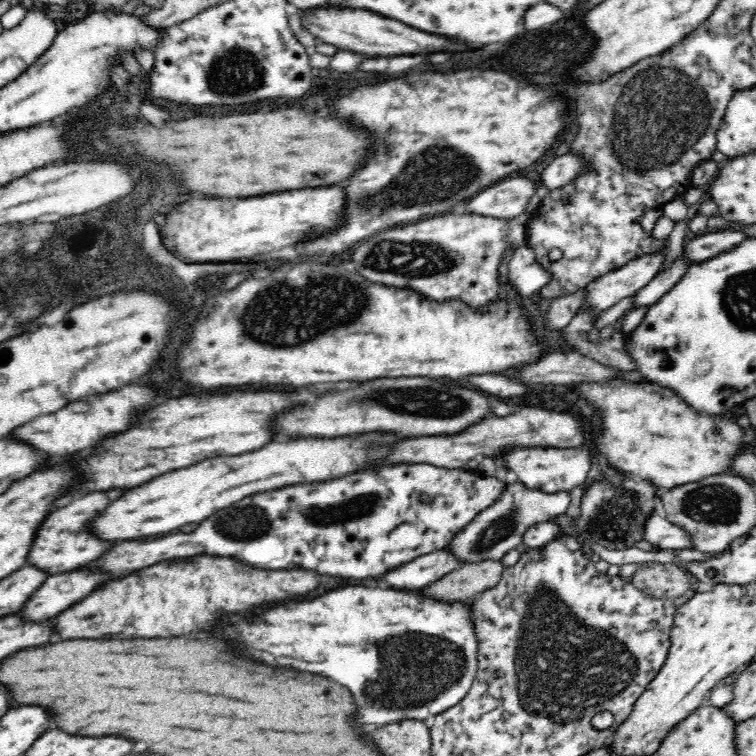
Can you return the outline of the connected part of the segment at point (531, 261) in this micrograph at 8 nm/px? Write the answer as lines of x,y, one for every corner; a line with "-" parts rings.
529,245
517,248
508,262
508,278
521,296
530,296
546,288
551,274
536,260

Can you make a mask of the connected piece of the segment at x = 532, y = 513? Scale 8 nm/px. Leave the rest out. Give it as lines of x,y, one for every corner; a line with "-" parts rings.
520,481
510,484
502,491
502,496
488,508
480,511
470,524
466,525
449,544
449,549
459,558
462,565
480,562
480,560
501,560
501,558
522,544
523,536
528,527
565,514
570,506
570,493
545,493
529,489

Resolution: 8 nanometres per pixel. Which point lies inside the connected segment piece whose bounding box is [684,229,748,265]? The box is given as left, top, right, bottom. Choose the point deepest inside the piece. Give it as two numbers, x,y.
710,245

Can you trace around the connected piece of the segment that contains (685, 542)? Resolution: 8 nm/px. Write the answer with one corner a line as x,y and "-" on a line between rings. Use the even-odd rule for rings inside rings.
655,511
648,517
644,525
644,539
660,548
695,548
692,537
678,524
672,524
667,517
663,518

